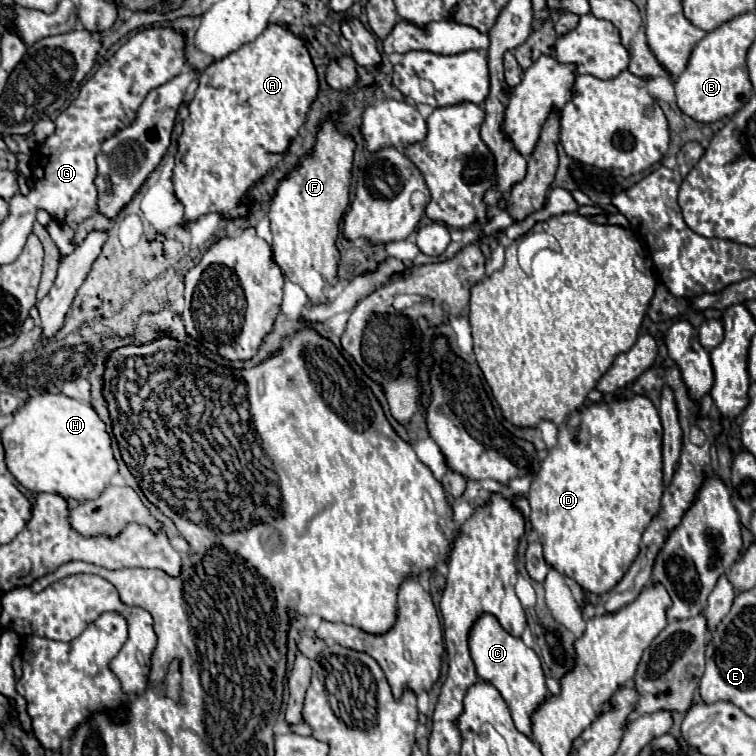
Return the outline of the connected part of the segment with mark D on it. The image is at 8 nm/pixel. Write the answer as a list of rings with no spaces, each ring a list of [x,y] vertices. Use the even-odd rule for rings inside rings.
[[[632,394],[628,398],[612,400],[610,404],[608,402],[596,402],[596,404],[590,404],[586,408],[580,408],[580,410],[572,412],[568,416],[568,420],[560,426],[558,444],[548,450],[548,456],[540,464],[540,470],[534,476],[530,492],[528,492],[528,504],[532,508],[530,522],[532,522],[532,528],[538,532],[540,544],[544,548],[544,560],[552,568],[556,568],[560,574],[574,578],[584,590],[588,590],[592,594],[604,594],[604,592],[612,590],[618,584],[618,580],[624,576],[624,572],[630,568],[634,558],[638,556],[638,546],[640,546],[640,540],[642,540],[642,532],[650,524],[652,516],[658,512],[662,492],[664,492],[664,480],[662,480],[662,422],[660,422],[656,406],[652,404],[652,400],[648,396]]]

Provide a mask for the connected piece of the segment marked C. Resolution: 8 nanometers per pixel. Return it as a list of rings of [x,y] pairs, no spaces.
[[[480,614],[480,618],[474,622],[468,638],[470,656],[474,660],[476,672],[482,680],[488,680],[498,688],[502,694],[506,706],[510,708],[512,720],[520,732],[526,736],[532,736],[530,730],[530,714],[544,702],[548,696],[548,688],[544,684],[544,672],[540,666],[540,658],[532,648],[528,648],[520,638],[510,636],[492,614]]]

